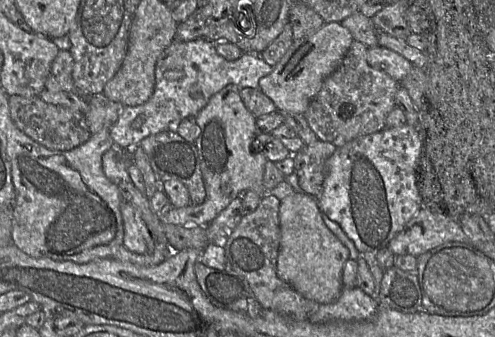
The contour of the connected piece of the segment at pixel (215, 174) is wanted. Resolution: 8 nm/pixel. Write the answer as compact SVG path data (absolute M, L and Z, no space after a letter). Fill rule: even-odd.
M229 84L214 94L207 105L196 115L200 134L196 140L200 168L206 189L206 199L202 204L190 204L182 208L170 206L156 213L165 224L182 226L209 225L233 199L246 191L254 191L264 196L264 169L267 159L263 153L253 152L252 143L257 135L256 117L246 108L240 88Z

